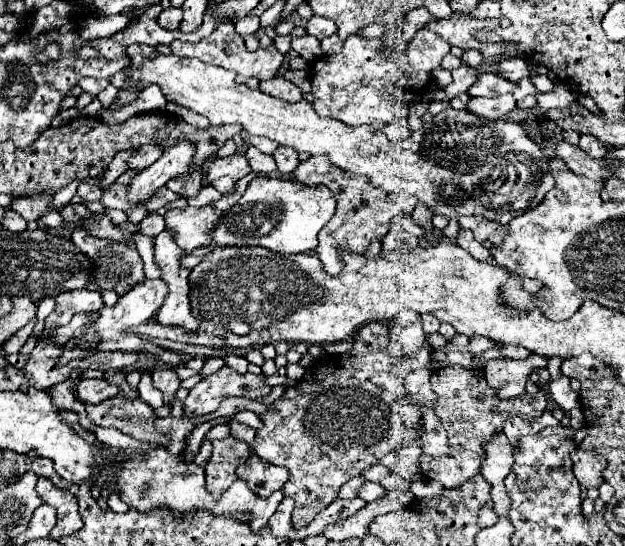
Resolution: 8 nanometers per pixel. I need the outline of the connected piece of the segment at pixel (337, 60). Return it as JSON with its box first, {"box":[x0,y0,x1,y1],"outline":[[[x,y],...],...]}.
{"box":[310,31,450,141],"outline":[[[418,31],[414,35],[414,39],[408,41],[408,49],[406,51],[398,51],[392,49],[390,53],[384,51],[386,45],[382,39],[362,39],[362,37],[348,37],[344,41],[344,51],[338,55],[324,55],[320,59],[316,59],[310,65],[310,81],[312,81],[312,93],[314,93],[314,109],[320,115],[326,117],[334,117],[340,119],[344,123],[370,123],[370,85],[372,89],[372,123],[374,119],[380,121],[380,129],[382,133],[388,131],[388,139],[390,141],[402,141],[410,135],[410,127],[408,127],[408,107],[412,101],[416,101],[420,97],[420,93],[428,87],[430,83],[430,73],[432,69],[440,67],[440,59],[450,51],[448,43],[440,41],[440,37],[436,37],[430,31]]]}

